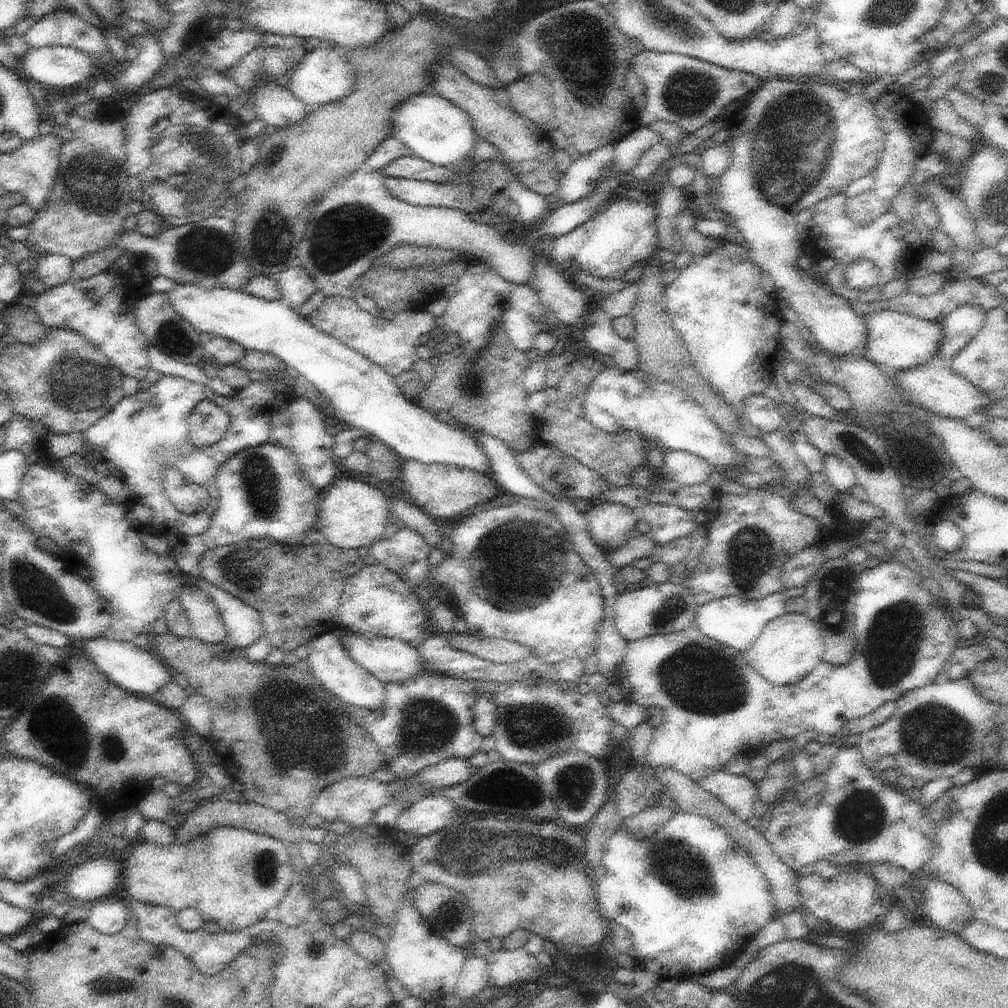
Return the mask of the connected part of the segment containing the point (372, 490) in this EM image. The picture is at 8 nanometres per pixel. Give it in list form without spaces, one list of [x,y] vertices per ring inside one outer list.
[[[337,476],[337,480],[321,494],[317,510],[317,530],[337,548],[359,550],[361,546],[371,546],[377,538],[387,536],[391,530],[391,500],[387,494],[365,482],[351,480],[349,476]]]

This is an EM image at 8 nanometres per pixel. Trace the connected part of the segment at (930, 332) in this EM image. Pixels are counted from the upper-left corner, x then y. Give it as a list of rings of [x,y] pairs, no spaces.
[[[895,310],[871,312],[863,318],[865,318],[865,328],[867,328],[867,342],[865,342],[863,358],[871,360],[879,368],[885,368],[887,372],[901,372],[907,368],[923,366],[925,362],[935,362],[939,342],[943,340],[943,326],[939,326],[937,322],[901,314]]]

